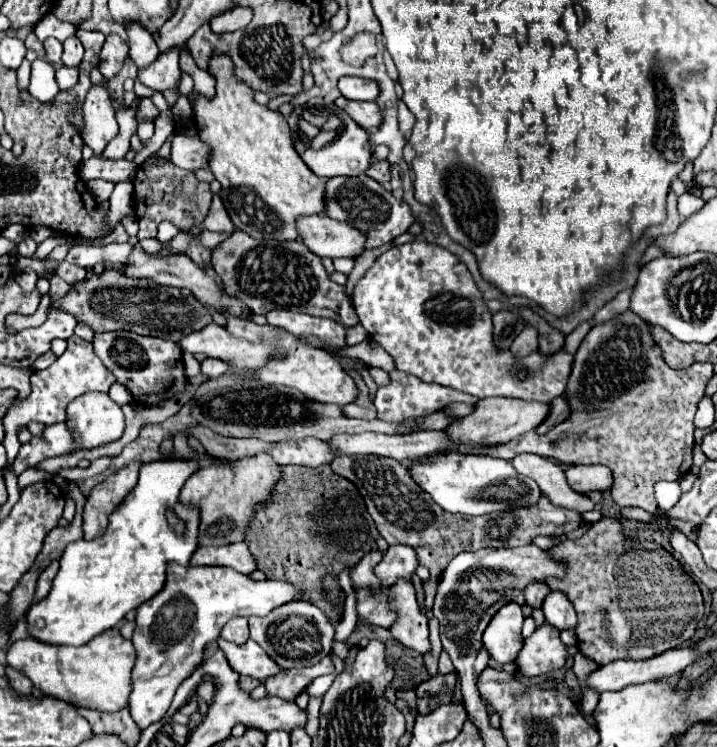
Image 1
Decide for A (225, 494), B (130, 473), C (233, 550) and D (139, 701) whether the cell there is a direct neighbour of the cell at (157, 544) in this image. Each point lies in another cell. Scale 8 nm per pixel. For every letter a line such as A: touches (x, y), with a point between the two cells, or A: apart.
A: touches (191, 506)
B: touches (116, 507)
C: touches (191, 554)
D: touches (164, 581)

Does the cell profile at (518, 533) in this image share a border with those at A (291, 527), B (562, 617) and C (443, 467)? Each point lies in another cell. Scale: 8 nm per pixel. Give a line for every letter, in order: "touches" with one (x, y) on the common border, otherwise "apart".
A: touches (362, 496)
B: apart
C: touches (464, 513)

